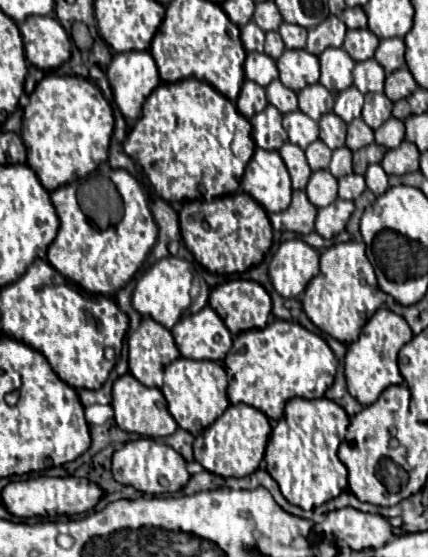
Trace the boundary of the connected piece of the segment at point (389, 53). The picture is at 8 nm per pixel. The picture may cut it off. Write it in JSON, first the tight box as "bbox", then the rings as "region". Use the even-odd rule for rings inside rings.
{"bbox":[374,37,406,73],"region":[[[392,37],[392,39],[382,39],[374,59],[384,67],[386,73],[392,73],[400,67],[404,67],[404,53],[406,53],[406,45],[402,39]]]}

